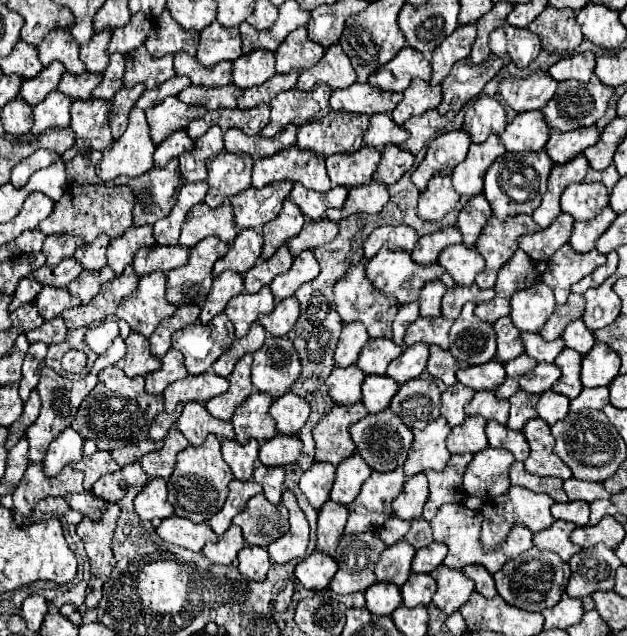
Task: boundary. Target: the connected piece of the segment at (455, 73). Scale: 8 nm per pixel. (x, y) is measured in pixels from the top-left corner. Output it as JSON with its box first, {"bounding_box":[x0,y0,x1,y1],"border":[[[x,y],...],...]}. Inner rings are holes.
{"bounding_box":[439,54,507,114],"border":[[[491,54],[483,64],[471,64],[471,62],[457,62],[449,76],[441,82],[443,88],[443,100],[439,104],[439,114],[447,114],[449,110],[459,112],[469,100],[473,100],[483,86],[507,64],[507,58],[499,58]]]}

